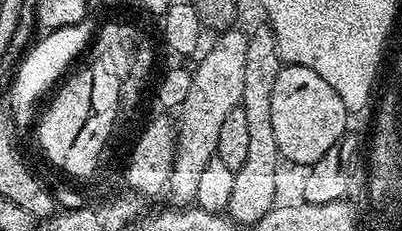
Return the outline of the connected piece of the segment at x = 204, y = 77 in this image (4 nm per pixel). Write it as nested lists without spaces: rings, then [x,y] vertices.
[[[232,27],[222,31],[212,47],[201,54],[202,59],[192,71],[189,94],[178,108],[176,151],[166,190],[167,197],[176,202],[173,204],[195,204],[202,169],[206,169],[208,162],[215,158],[219,130],[222,129],[227,114],[239,106],[241,101],[248,35],[237,29]]]

